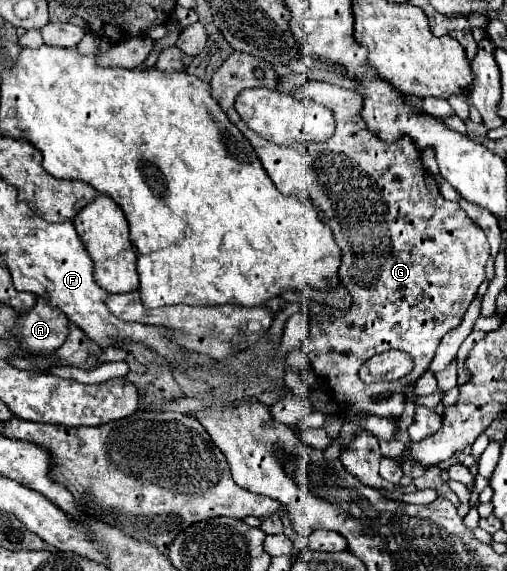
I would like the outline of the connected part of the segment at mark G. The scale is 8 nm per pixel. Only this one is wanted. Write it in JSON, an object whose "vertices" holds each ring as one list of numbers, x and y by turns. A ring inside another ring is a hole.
{"vertices":[[234,51,234,53,222,63,222,67,214,73,210,85,212,85,212,95,214,95,214,97,218,99,218,103,224,107,224,111,226,111,228,117,230,117,230,121,236,123,236,125,240,127,242,135,254,145,254,149,256,149,256,153,258,153,258,157,260,157,260,161,262,161,262,165,264,165,268,177,270,177,270,179,276,183,276,187,278,187,282,193,286,193,286,195,302,195,302,193,304,193,304,195,316,205,322,223,326,223,328,227,332,227,334,241,336,241,336,245,338,245,340,251,342,251,342,263,340,263,338,273,340,273,342,283,346,285,346,289,350,291,350,295,352,295,352,299,354,299,354,301,352,301,352,307,346,309,346,311,342,311,342,315,330,315,330,307,328,307,328,305,320,305,318,309,312,309,312,305,310,305,310,307,308,307,308,311,310,311,310,333,308,333,308,337,306,337,304,343,302,343,302,349,304,349,304,353,308,355,308,359,310,359,314,371,316,371,318,375,322,375,322,383,320,383,320,385,322,385,324,389,332,391,332,395,334,395,336,399,340,399,340,401,346,403,346,407,342,409,342,411,346,411,346,413,352,413,352,411,368,411,368,413,372,413,372,415,382,415,382,417,394,415,394,417,398,417,398,415,402,413,402,409,404,409,402,387,404,387,406,383,418,379,424,371,428,371,428,367,430,367,430,363,432,363,432,359,434,359,434,353,436,353,436,349,438,349,442,337,444,337,450,329,458,327,458,323,462,321,462,317,464,317,468,305,470,305,472,299,476,297,476,291,478,291,480,283,486,279,484,265,486,265,486,261,488,261,488,257,490,257,490,245,488,245,488,239,484,237,484,231,482,231,472,219,468,219,468,215,460,209,460,205,458,205,456,201,446,201,446,199,440,195,438,185,436,185,436,179,434,179,434,177,428,173,428,169,422,165,420,151,414,147,414,143,410,143,410,139,398,139,398,143,382,143,382,139,378,139,378,135,374,135,374,133,366,127,366,121,362,121,362,113,360,113,360,111,362,111,362,95,358,95,358,91,342,89,342,87,338,87,338,85,330,85,330,83,326,83,326,81,314,81,314,79,306,81,306,83,302,85,302,88,290,89,288,91,288,93,298,100,308,98,314,101,314,103,320,103,320,105,328,107,328,109,332,111,334,119,336,119,336,133,338,133,338,135,334,135,334,139,328,141,328,149,316,149,316,151,320,151,320,153,313,154,308,152,307,148,302,144,292,143,290,147,282,147,281,145,276,145,264,139,260,135,256,135,256,133,249,129,248,125,240,119,238,111,234,109,236,95,240,95,244,89,254,89,254,87,266,87,266,89,273,90,278,89,278,85,280,85,280,75,272,69,270,63,266,63,264,59,258,59,258,57,250,55,250,53],[258,67,264,71,264,75,266,75,264,79,256,79,256,77,254,77,254,69,258,69],[388,349,402,349,402,351,410,353,410,355,414,357,414,369,410,371,410,375,406,375,406,377,402,377,402,379,398,379,398,381,392,381,392,383,388,383,388,385,364,385,364,383,358,379,358,369,360,369,362,363,368,361,372,355,384,353,384,351,388,351],[384,391,390,391,390,393,394,393,394,395,384,397,384,399,376,399,376,393,384,393]]}

